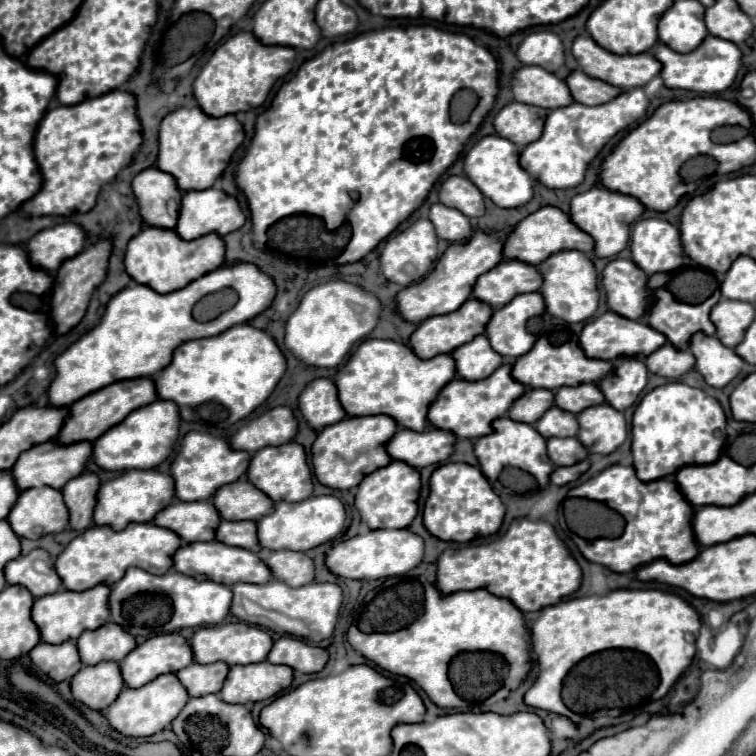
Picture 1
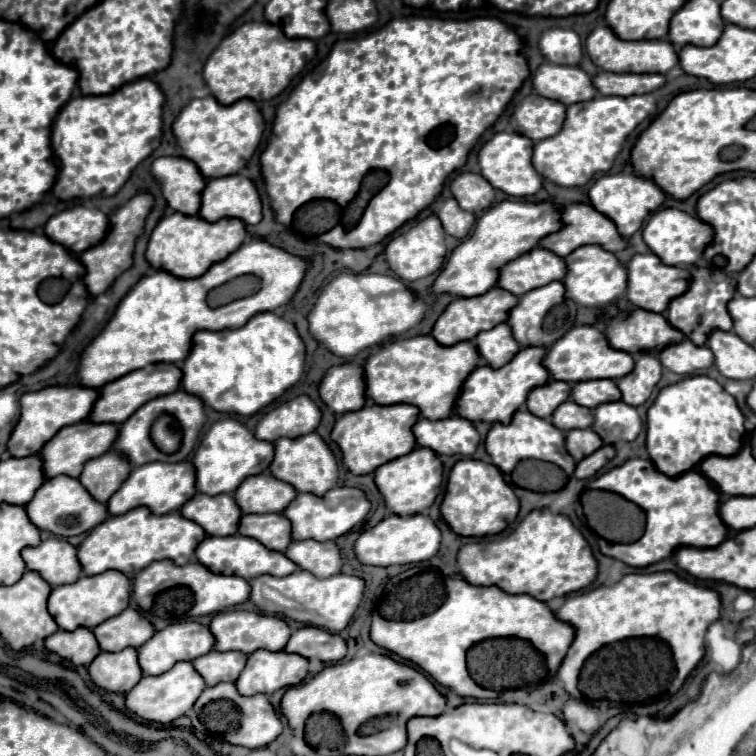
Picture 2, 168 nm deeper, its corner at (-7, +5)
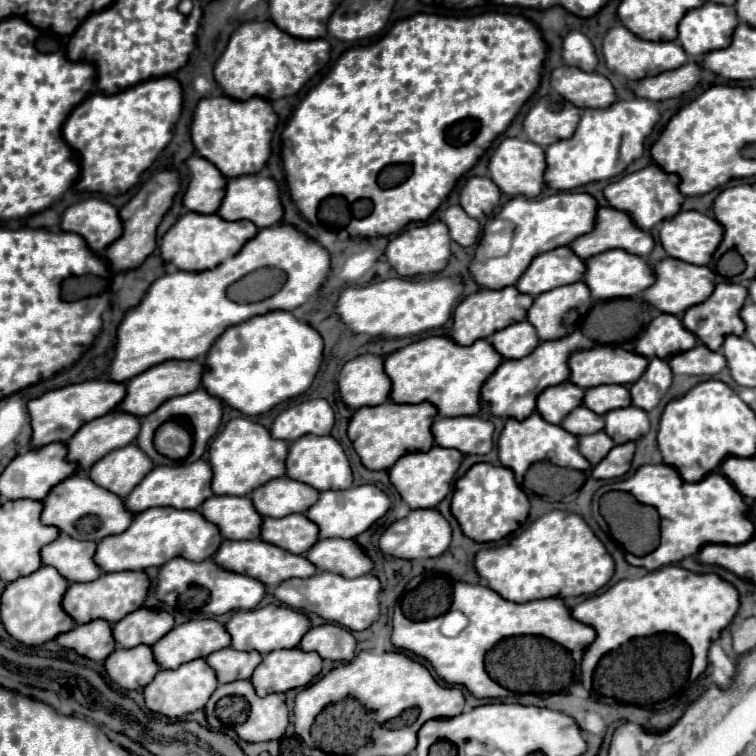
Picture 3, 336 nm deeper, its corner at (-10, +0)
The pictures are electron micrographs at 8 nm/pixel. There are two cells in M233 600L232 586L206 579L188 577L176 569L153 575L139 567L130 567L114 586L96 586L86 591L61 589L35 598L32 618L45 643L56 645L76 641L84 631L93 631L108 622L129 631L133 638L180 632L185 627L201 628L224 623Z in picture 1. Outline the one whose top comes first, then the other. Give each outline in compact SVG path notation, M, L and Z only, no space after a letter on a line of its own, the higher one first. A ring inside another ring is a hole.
M130 567L124 578L110 586L109 622L129 631L133 638L180 632L185 627L201 628L224 623L233 600L232 586L206 579L188 577L176 569L153 575L139 567Z
M96 586L86 591L71 591L61 589L57 593L50 593L35 598L32 607L32 618L39 628L41 639L45 643L56 645L65 641L76 641L84 631L93 631L109 622L110 586Z

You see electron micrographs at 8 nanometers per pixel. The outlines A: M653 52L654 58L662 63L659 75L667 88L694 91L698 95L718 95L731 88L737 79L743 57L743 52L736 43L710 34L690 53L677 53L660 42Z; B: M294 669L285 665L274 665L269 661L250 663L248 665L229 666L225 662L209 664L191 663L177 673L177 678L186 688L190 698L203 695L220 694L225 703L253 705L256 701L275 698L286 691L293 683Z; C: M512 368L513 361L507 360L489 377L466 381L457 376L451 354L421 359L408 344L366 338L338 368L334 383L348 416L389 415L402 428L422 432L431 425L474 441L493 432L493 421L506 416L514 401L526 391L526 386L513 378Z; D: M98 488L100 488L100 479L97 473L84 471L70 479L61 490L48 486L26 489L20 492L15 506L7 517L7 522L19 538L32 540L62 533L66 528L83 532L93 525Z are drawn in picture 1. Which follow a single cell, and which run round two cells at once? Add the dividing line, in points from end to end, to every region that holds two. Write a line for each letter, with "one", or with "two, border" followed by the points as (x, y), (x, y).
A: one
B: two, border (230, 666), (220, 688), (220, 693)
C: two, border (456, 376), (438, 393), (430, 404), (427, 411), (429, 425)
D: two, border (61, 490), (69, 513), (68, 527)

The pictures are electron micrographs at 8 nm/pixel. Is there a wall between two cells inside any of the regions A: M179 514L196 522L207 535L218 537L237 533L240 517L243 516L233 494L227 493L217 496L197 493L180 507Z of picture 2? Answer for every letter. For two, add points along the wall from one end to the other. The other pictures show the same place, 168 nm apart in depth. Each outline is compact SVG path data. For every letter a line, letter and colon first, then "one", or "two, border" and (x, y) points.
A: one

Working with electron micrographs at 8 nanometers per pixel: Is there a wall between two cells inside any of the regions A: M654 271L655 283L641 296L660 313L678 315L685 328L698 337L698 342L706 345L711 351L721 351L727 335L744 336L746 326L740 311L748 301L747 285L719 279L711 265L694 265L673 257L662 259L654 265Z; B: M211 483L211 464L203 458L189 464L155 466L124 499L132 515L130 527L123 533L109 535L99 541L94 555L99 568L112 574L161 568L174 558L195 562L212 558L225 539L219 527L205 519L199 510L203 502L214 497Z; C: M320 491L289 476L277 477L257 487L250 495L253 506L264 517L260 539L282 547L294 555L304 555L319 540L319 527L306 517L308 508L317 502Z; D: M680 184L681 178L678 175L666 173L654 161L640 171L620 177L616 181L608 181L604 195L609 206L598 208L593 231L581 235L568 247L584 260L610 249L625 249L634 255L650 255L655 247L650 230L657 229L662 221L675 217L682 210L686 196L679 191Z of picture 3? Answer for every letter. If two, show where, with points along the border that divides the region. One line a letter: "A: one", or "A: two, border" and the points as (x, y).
A: two, border (719, 279), (707, 298), (693, 304), (681, 318)
B: two, border (198, 509), (153, 506), (132, 515)
C: two, border (305, 514), (293, 512), (280, 517), (266, 516), (264, 518)
D: two, border (609, 206), (626, 211), (640, 228), (649, 231)

